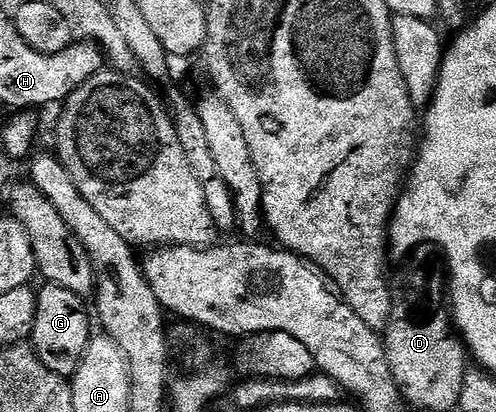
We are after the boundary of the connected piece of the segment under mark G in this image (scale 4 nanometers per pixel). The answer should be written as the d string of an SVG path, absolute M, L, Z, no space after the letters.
M45 283L40 288L37 298L37 318L34 322L30 343L46 367L54 374L70 378L78 370L88 344L94 335L94 320L85 297L70 294L70 290L62 290L62 286Z

